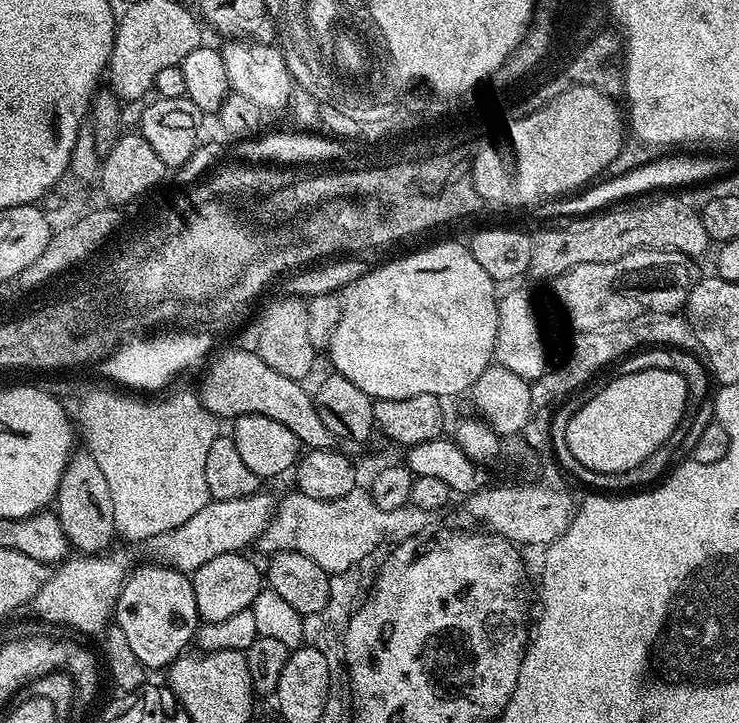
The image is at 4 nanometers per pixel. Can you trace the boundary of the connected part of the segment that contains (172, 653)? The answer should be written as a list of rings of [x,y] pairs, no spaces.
[[[148,562],[145,565],[145,568],[136,566],[129,571],[116,603],[114,624],[115,627],[122,630],[122,634],[126,634],[129,645],[134,649],[134,655],[138,658],[138,662],[144,664],[145,669],[160,668],[160,670],[164,670],[179,656],[185,655],[187,648],[184,647],[188,643],[190,645],[193,643],[201,618],[198,614],[198,606],[194,602],[194,586],[189,573],[180,572],[176,568],[165,568],[163,564],[155,562]]]

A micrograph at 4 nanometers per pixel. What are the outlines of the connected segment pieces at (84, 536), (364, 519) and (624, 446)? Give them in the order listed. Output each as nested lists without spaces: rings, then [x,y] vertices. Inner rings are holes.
[[[76,450],[63,472],[62,482],[56,492],[54,508],[69,545],[83,555],[99,555],[107,551],[115,539],[113,526],[113,503],[110,486],[103,477],[98,462],[86,450]]]
[[[296,490],[293,491],[293,496],[286,497],[284,501],[281,499],[277,503],[272,521],[258,539],[258,547],[260,546],[262,551],[268,552],[267,554],[277,552],[306,554],[306,558],[318,562],[318,566],[322,566],[322,570],[329,574],[350,572],[360,566],[356,564],[362,563],[375,548],[380,548],[383,544],[392,546],[401,540],[407,540],[410,536],[417,536],[420,532],[429,531],[428,520],[430,520],[429,513],[411,506],[405,506],[398,510],[378,510],[378,506],[374,506],[371,495],[363,490],[351,492],[337,500],[310,498]]]
[[[647,368],[634,374],[612,376],[605,388],[589,395],[564,425],[570,454],[582,466],[613,477],[634,470],[658,446],[669,443],[690,405],[688,383],[682,374]]]

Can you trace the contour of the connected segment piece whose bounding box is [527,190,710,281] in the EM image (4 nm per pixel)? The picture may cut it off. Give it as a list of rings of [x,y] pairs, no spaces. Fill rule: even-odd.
[[[664,190],[659,194],[647,194],[634,196],[607,210],[601,210],[584,215],[579,218],[569,219],[561,223],[561,228],[550,228],[554,226],[540,226],[537,232],[531,233],[530,242],[530,266],[527,270],[529,277],[536,280],[551,281],[557,276],[561,276],[566,270],[574,266],[582,266],[590,262],[614,262],[631,252],[637,252],[643,248],[661,248],[667,252],[681,252],[690,258],[697,258],[710,247],[710,241],[706,234],[706,226],[702,226],[702,218],[699,211],[691,208],[684,201],[683,195],[673,194]]]

